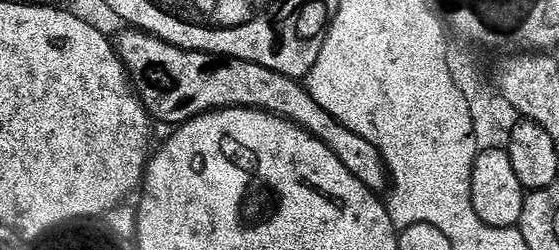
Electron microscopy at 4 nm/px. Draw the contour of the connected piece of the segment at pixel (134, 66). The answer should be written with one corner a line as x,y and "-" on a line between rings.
133,27
123,30
116,37
118,58
130,74
138,100
155,122
163,121
169,127
177,127
214,109
265,109
267,113
284,117
320,139
320,143
324,143
328,151
332,151
332,155
336,155
336,159
340,159
340,163
344,163
344,167
364,183
364,187
379,195
387,192
388,174
378,149
372,147
368,139
356,135
356,131
348,131
344,123
334,121
332,115
312,99
301,80
260,67
260,63
172,47
172,43
164,43
158,37

